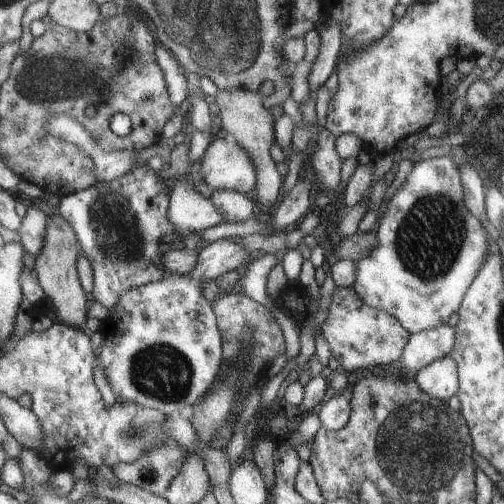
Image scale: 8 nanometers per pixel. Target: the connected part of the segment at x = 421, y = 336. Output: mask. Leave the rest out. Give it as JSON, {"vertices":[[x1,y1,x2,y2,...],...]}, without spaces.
{"vertices":[[447,323,439,326,434,326,428,329,420,330,418,333,410,334,407,337,406,345,402,348,401,356,398,358,400,362,399,366,401,367,401,376,402,377,412,377,415,372,417,372,422,366,432,363,436,358,441,358,449,354,454,343,454,327,449,327]]}

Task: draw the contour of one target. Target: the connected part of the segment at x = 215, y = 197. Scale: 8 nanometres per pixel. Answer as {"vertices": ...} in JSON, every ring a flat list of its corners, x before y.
{"vertices":[[213,189,210,199,215,208,224,216,224,222,243,222,253,216,252,198,232,190]]}

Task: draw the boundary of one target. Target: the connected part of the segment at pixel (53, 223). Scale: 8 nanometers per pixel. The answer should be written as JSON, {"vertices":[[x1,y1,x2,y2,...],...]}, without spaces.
{"vertices":[[61,214,48,217,45,246,35,258,35,268,41,286,47,291,59,322,90,333,85,327,87,310,91,305,87,297,89,293,79,280,79,272,77,272,77,262,79,262,81,252,83,252,82,246,74,226,71,226,71,223]]}

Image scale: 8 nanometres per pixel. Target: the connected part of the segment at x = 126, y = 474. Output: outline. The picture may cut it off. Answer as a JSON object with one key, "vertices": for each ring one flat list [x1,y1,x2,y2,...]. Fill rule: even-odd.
{"vertices":[[163,445,149,449,132,463,119,463,113,472,120,482,163,496,181,470,186,452,178,445]]}

